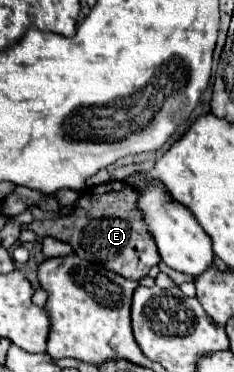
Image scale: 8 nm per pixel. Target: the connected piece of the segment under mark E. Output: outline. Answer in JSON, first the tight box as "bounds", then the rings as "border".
{"bounds":[26,180,160,280],"border":[[[110,180],[106,184],[88,188],[70,216],[34,220],[26,228],[38,236],[52,236],[68,242],[78,258],[96,262],[130,280],[144,278],[148,270],[160,262],[156,242],[148,232],[142,212],[138,212],[138,190],[126,182]]]}

